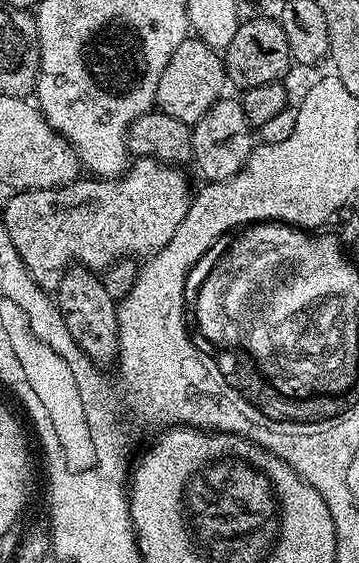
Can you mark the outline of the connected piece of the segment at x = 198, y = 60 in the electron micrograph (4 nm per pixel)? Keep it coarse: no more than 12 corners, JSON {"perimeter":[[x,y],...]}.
{"perimeter":[[190,36],[155,106],[191,128],[226,93],[222,55]]}

